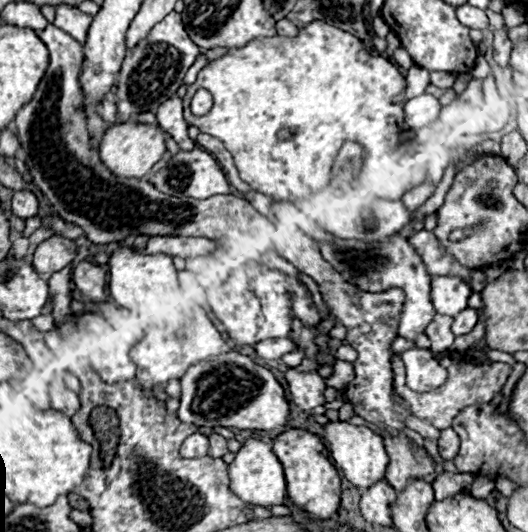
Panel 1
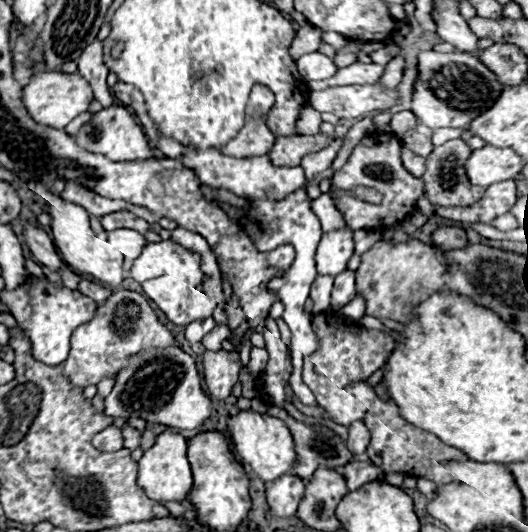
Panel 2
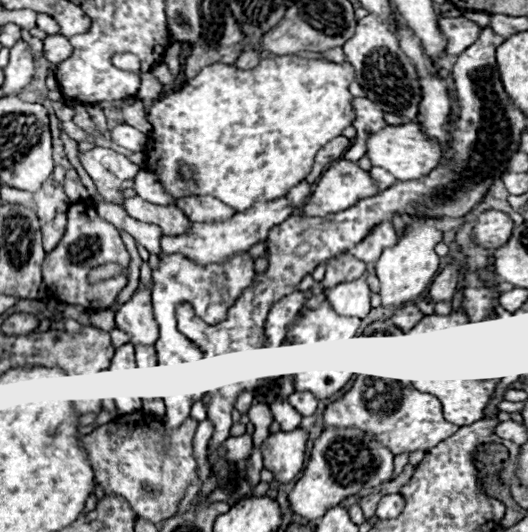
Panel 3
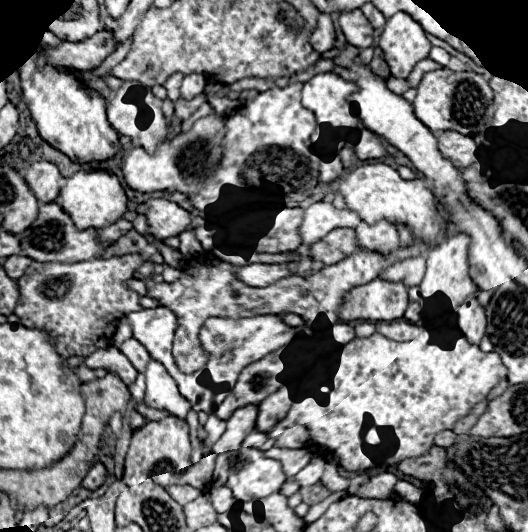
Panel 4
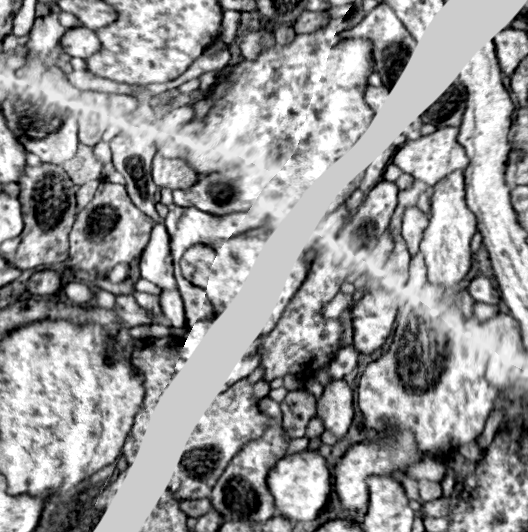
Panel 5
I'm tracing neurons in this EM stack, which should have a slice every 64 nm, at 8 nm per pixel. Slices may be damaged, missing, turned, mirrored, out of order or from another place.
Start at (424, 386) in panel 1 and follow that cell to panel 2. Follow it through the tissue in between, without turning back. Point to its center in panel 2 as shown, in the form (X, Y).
(271, 225)

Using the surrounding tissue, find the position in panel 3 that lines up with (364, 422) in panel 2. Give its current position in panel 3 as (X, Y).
(137, 513)

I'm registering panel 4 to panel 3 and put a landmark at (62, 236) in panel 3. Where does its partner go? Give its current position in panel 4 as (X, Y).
(181, 483)

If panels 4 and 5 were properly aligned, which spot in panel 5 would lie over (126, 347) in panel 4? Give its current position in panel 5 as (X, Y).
(169, 326)

